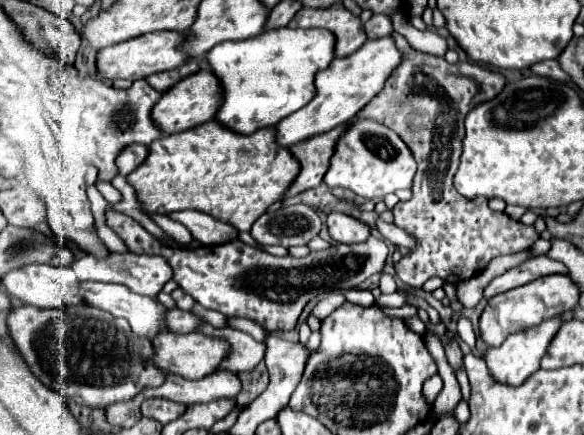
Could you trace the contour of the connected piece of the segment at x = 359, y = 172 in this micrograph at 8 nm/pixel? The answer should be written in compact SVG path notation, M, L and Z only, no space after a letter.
M359 119L337 141L329 171L325 173L323 181L329 189L343 187L351 189L363 199L383 199L399 189L411 189L415 171L417 165L413 153L395 131L373 119Z

